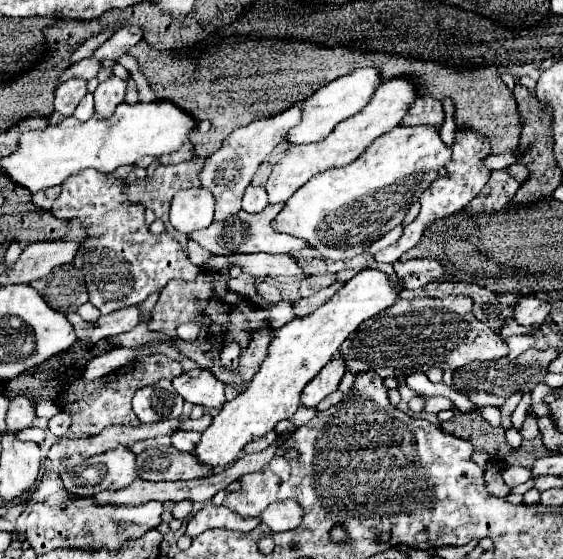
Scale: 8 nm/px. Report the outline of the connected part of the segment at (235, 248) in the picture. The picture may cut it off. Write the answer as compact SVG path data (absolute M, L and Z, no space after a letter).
M270 204L260 214L248 214L248 212L240 210L236 216L230 216L220 222L212 222L208 228L192 232L190 240L196 240L202 248L206 248L212 254L252 254L252 252L288 254L288 252L304 250L306 242L302 242L290 234L274 232L272 224L274 224L274 218L278 216L278 210L282 210L282 206L284 204Z

